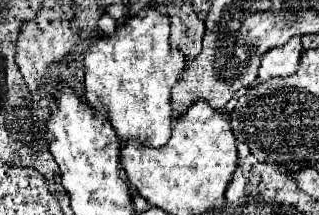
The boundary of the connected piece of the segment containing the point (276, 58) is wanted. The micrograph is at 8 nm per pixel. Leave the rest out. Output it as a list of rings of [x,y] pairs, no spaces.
[[[301,38],[289,40],[281,48],[271,48],[261,56],[261,68],[259,68],[259,80],[267,82],[271,78],[285,78],[297,70],[301,56]]]

